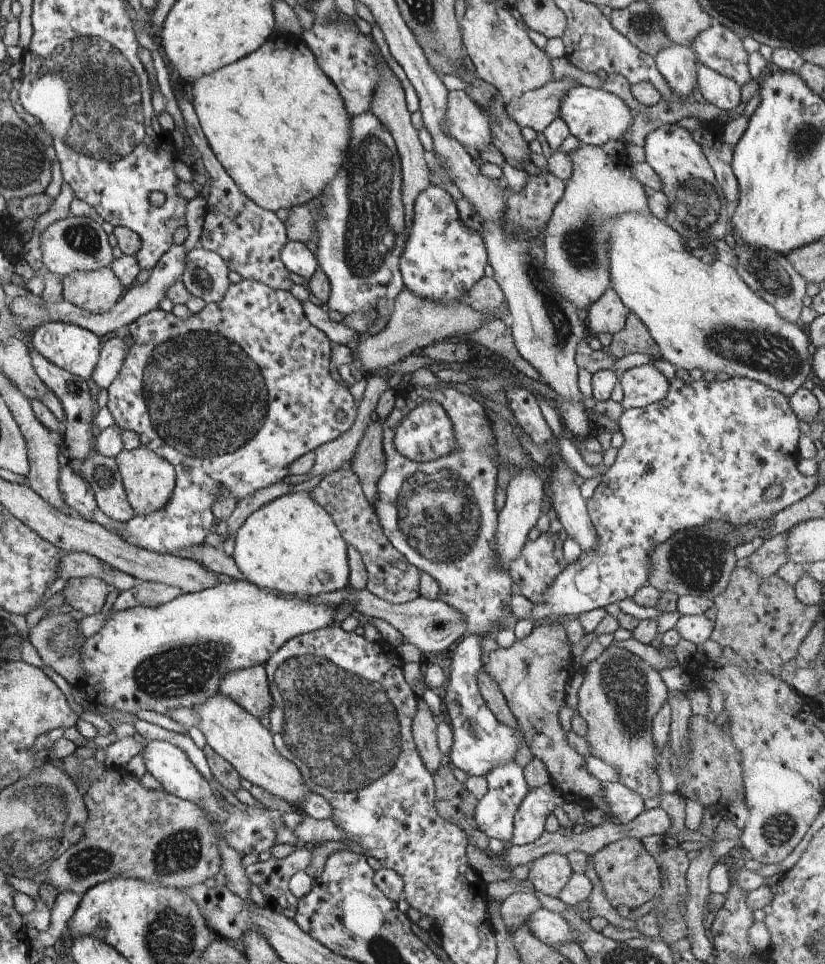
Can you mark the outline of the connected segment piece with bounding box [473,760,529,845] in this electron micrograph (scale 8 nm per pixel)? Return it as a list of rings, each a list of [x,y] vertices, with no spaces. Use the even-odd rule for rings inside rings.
[[[514,760],[492,769],[486,776],[486,794],[476,803],[474,820],[476,826],[489,839],[498,838],[505,844],[510,844],[511,834],[514,830],[514,817],[520,803],[528,794],[528,785],[523,773],[523,768]]]

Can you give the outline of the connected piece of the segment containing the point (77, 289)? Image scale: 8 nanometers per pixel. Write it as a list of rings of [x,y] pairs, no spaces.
[[[113,270],[74,271],[63,279],[63,300],[99,315],[107,313],[124,294],[124,287]]]

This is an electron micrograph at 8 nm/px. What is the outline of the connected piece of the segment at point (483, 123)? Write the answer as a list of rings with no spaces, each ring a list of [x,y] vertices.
[[[463,90],[449,91],[447,99],[449,133],[463,146],[488,150],[492,139],[487,114]]]

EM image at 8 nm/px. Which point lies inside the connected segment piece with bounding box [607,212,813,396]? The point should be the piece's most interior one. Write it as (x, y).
(701, 315)

